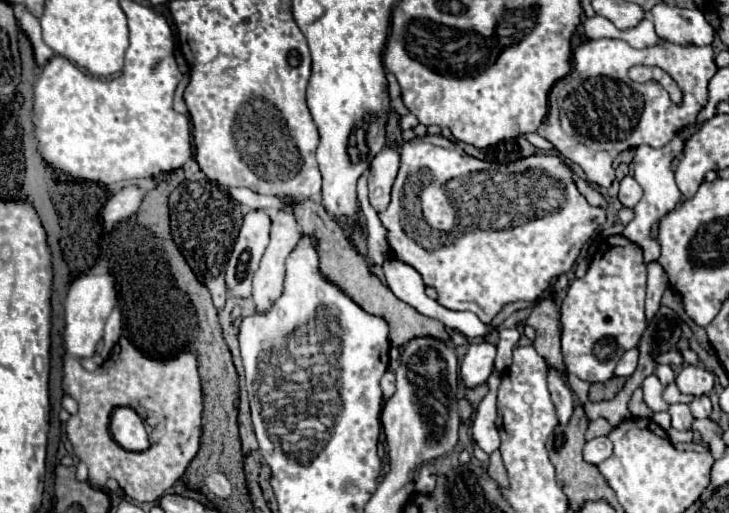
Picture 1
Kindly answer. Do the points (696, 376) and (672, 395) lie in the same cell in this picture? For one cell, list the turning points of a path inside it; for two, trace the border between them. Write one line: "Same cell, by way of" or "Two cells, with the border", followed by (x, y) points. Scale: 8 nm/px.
Two cells, with the border (675, 382), (677, 384), (677, 387), (679, 387), (683, 394), (695, 396)

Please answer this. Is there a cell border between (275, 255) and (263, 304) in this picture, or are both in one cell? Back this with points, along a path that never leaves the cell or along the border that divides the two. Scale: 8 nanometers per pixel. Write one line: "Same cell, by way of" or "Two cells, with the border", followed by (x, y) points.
Same cell, by way of (267, 290)

